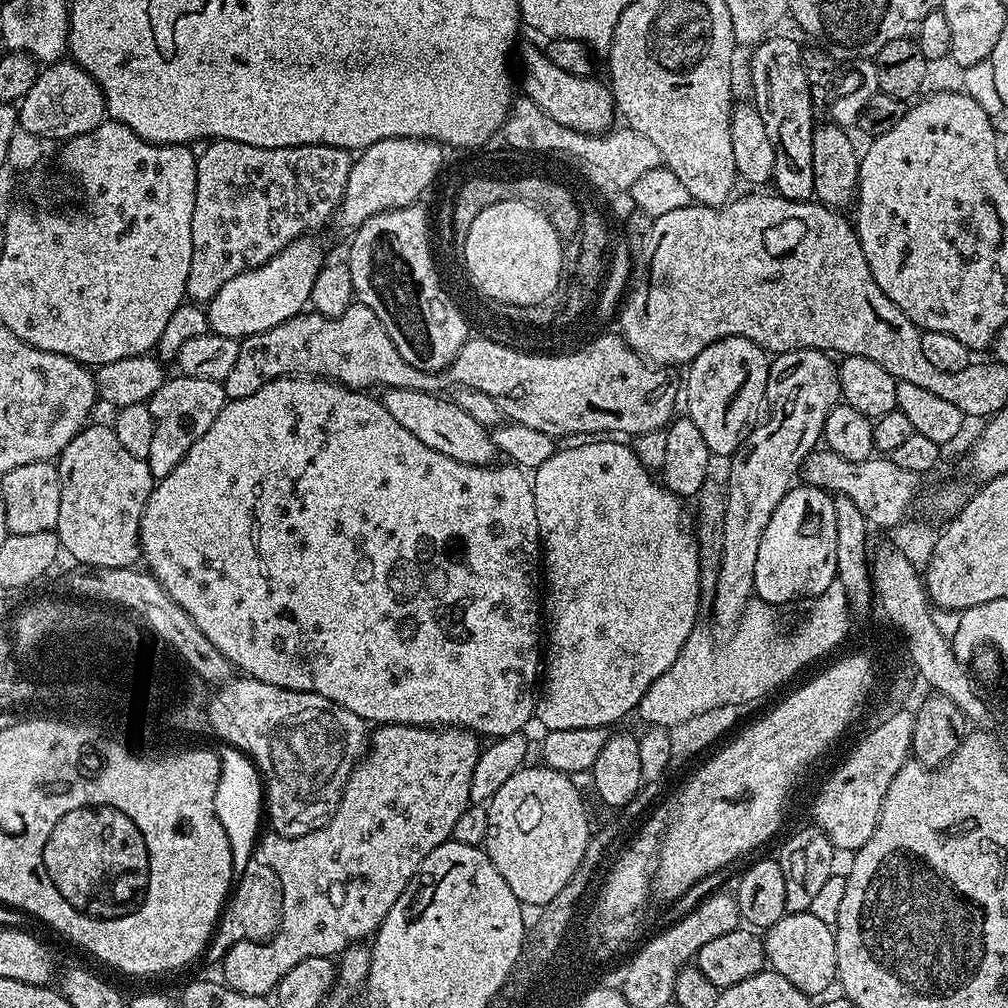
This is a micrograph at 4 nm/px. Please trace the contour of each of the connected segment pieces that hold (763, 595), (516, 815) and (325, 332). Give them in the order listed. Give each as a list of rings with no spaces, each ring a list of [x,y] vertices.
[[[794,486],[778,502],[770,522],[762,533],[762,543],[758,545],[758,562],[754,565],[755,595],[767,604],[781,606],[791,600],[819,598],[831,584],[837,583],[836,555],[838,554],[838,522],[834,518],[834,499],[822,488]]]
[[[525,766],[519,768],[519,770],[498,789],[498,794],[494,794],[494,798],[489,800],[486,805],[488,809],[488,825],[486,826],[486,838],[484,839],[482,847],[484,851],[488,853],[490,862],[494,862],[498,874],[502,874],[502,878],[506,878],[506,886],[510,886],[510,890],[514,890],[514,898],[518,898],[521,904],[525,906],[531,906],[531,904],[543,906],[552,901],[554,894],[558,894],[558,890],[562,890],[562,886],[566,886],[566,882],[570,882],[574,870],[578,870],[578,866],[586,854],[586,846],[590,839],[588,816],[584,813],[584,800],[580,797],[579,790],[576,789],[574,782],[576,780],[565,772],[559,772],[547,766],[539,767],[540,768],[531,768],[531,766]]]
[[[354,302],[348,307],[346,314],[338,314],[338,318],[326,318],[317,312],[305,310],[262,334],[245,336],[240,341],[238,362],[234,362],[234,370],[226,374],[222,383],[224,395],[228,400],[246,398],[258,391],[262,385],[282,376],[315,376],[337,381],[353,390],[401,388],[440,394],[443,393],[443,388],[469,388],[482,391],[496,400],[500,411],[509,421],[531,426],[533,430],[542,430],[542,434],[550,434],[553,438],[580,436],[583,432],[619,434],[624,438],[640,436],[643,432],[659,433],[673,419],[672,411],[676,408],[676,384],[668,373],[671,371],[639,356],[633,348],[629,348],[623,336],[615,331],[607,332],[589,339],[583,345],[585,348],[580,346],[575,350],[561,351],[559,354],[543,355],[517,354],[506,348],[498,348],[495,342],[480,337],[469,338],[462,350],[458,350],[454,362],[450,362],[447,368],[440,372],[427,372],[410,366],[410,362],[406,362],[402,354],[398,354],[394,342],[390,342],[390,334],[386,334],[386,326],[378,322],[378,314],[374,314],[374,310],[370,310],[365,304]]]

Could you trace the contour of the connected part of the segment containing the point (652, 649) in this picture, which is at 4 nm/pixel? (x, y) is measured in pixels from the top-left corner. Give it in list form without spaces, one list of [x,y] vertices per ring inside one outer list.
[[[592,438],[589,444],[580,444],[577,448],[561,447],[550,459],[542,462],[531,473],[534,510],[538,514],[538,530],[542,545],[542,580],[546,585],[546,595],[542,608],[546,613],[546,667],[542,672],[542,691],[536,702],[537,721],[545,724],[547,731],[575,730],[582,727],[607,729],[616,724],[623,716],[628,716],[640,707],[640,699],[650,684],[659,675],[672,667],[678,658],[683,643],[698,624],[696,611],[700,608],[700,545],[697,537],[684,529],[685,501],[668,488],[659,479],[656,480],[644,469],[642,461],[636,457],[631,443],[616,438]]]

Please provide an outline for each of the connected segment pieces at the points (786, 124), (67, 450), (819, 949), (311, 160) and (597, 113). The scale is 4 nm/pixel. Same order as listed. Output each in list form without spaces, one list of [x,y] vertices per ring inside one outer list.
[[[769,35],[751,49],[752,92],[754,103],[762,114],[766,134],[774,142],[776,169],[772,175],[775,191],[788,200],[812,200],[814,196],[814,166],[812,165],[812,130],[814,113],[810,86],[804,69],[805,49],[788,36]]]
[[[89,423],[60,452],[58,457],[62,502],[58,506],[58,522],[54,531],[60,539],[61,549],[77,565],[89,568],[130,568],[141,559],[140,523],[146,502],[150,498],[154,481],[147,460],[134,458],[118,442],[115,427]]]
[[[815,911],[806,912],[788,912],[780,921],[772,928],[767,929],[763,933],[764,954],[766,964],[769,969],[778,974],[782,974],[782,978],[786,978],[786,982],[790,982],[794,986],[798,986],[798,990],[802,990],[809,998],[820,998],[825,995],[824,992],[828,987],[837,983],[836,979],[836,933],[833,925],[828,924],[820,916],[815,916]]]
[[[213,140],[205,148],[208,149],[196,157],[198,186],[194,198],[190,274],[186,278],[186,296],[192,302],[212,300],[230,278],[238,278],[238,274],[265,264],[292,241],[316,234],[312,232],[318,231],[331,216],[333,219],[348,188],[354,159],[349,149],[325,144],[263,148],[246,142]]]
[[[522,44],[518,48],[518,56],[520,52],[520,72],[524,75],[523,95],[527,99],[538,102],[538,106],[542,106],[542,110],[546,110],[546,114],[550,114],[550,118],[554,118],[554,122],[558,122],[562,126],[570,126],[570,130],[599,134],[609,131],[613,127],[612,119],[617,119],[618,116],[616,101],[612,98],[611,87],[605,81],[603,84],[602,81],[596,80],[597,78],[592,76],[566,74],[566,70],[558,70],[558,66],[554,66],[554,62],[550,62],[547,51],[543,47],[535,48],[532,44]]]

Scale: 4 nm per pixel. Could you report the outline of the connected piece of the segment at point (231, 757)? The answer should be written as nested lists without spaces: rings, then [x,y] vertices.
[[[222,744],[216,750],[219,754],[220,770],[218,789],[214,798],[215,813],[222,822],[222,830],[226,830],[226,838],[230,838],[230,854],[232,855],[232,871],[240,873],[246,870],[246,862],[250,862],[252,853],[256,851],[258,837],[261,835],[262,824],[263,779],[259,769],[251,757],[231,744]]]

